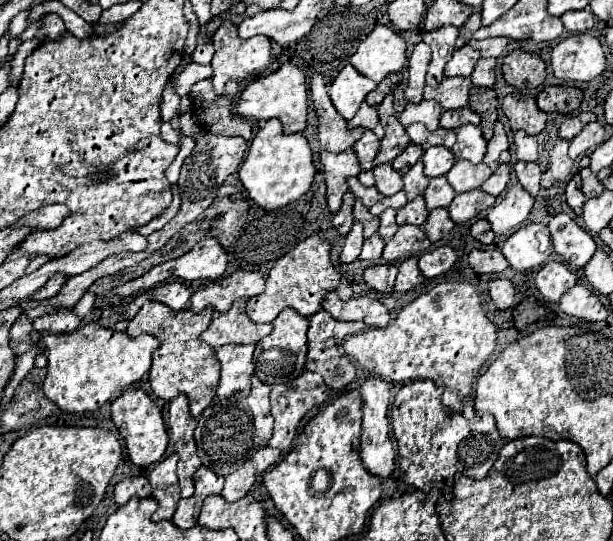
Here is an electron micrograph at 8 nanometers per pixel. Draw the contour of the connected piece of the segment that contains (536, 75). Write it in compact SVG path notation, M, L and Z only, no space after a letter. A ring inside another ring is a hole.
M511 50L503 58L505 82L515 88L537 88L545 80L545 62L537 54Z

